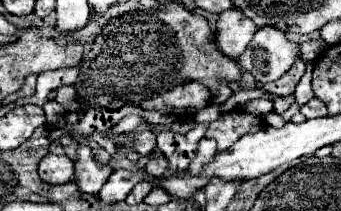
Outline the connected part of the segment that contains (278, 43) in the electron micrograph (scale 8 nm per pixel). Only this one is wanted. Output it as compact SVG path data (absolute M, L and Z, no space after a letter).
M264 25L256 31L246 51L238 57L238 63L244 71L252 73L256 81L268 83L282 77L292 67L296 57L312 61L318 55L318 41L312 41L308 45L292 45L284 31L274 25Z

